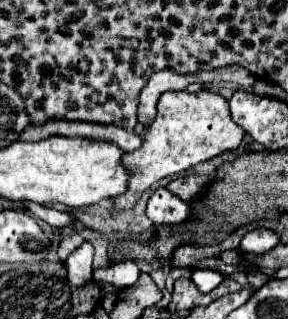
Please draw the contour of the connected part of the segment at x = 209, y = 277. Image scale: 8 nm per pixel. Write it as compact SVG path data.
M195 269L191 279L193 279L193 283L197 285L197 289L201 293L211 293L223 281L221 273L219 271L211 271L211 269Z

